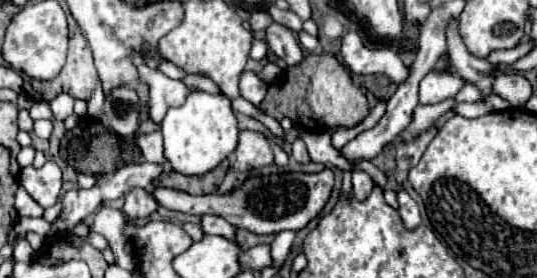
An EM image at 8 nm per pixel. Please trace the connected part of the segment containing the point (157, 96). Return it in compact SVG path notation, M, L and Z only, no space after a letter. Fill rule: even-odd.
M134 55L134 65L138 67L140 79L150 87L150 119L154 123L160 123L170 107L180 107L186 101L186 95L196 91L184 81L174 81L162 71L146 67L140 55Z

